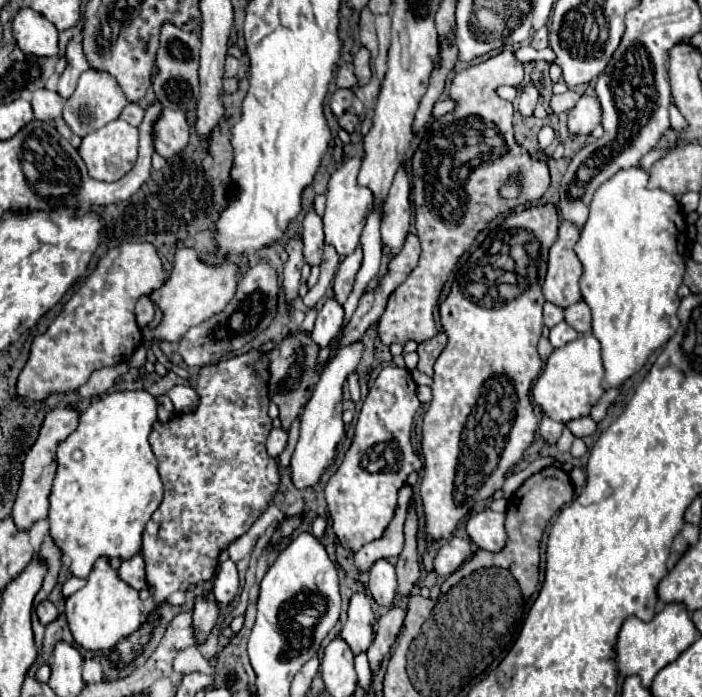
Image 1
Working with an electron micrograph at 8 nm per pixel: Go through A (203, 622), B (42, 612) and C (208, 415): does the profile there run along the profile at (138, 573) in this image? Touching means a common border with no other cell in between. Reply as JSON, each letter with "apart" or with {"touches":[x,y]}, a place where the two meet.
{"A":"apart","B":"apart","C":{"touches":[145,571]}}

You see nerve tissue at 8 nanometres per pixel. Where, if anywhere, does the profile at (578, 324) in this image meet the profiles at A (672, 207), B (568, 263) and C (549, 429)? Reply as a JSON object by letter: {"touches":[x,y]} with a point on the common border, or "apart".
{"A":{"touches":[590,314]},"B":{"touches":[572,304]},"C":"apart"}

